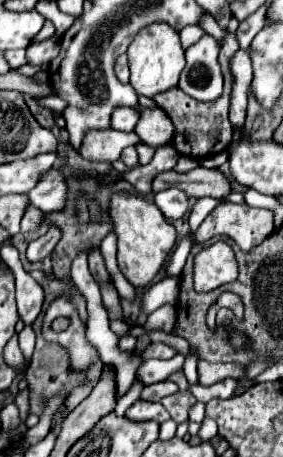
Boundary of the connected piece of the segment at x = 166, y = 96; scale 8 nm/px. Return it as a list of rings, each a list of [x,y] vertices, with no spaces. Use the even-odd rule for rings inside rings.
[[[227,30],[225,38],[221,42],[221,54],[219,54],[219,62],[221,62],[223,76],[225,76],[225,92],[219,100],[199,102],[199,100],[193,100],[191,96],[183,94],[181,88],[171,88],[171,90],[161,92],[159,96],[153,98],[153,102],[171,118],[171,122],[175,126],[175,136],[171,138],[169,146],[173,146],[177,150],[177,154],[201,160],[201,158],[215,156],[215,154],[229,148],[231,136],[233,136],[233,128],[229,122],[229,100],[231,100],[231,82],[233,82],[233,76],[229,72],[229,62],[237,50],[239,50],[239,42],[235,38],[235,32]]]

